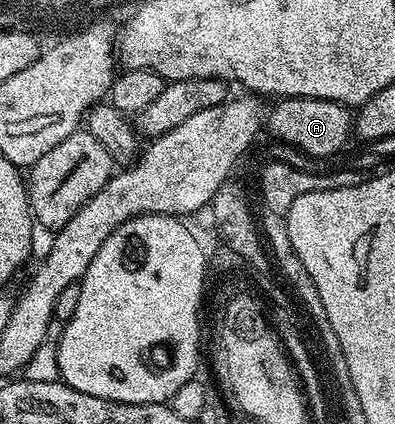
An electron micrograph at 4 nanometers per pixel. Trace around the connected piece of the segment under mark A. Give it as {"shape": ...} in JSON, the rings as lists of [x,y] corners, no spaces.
{"shape":[[[289,97],[274,102],[275,106],[269,109],[269,129],[279,141],[308,153],[311,157],[331,157],[339,153],[347,145],[347,140],[353,137],[353,113],[350,108],[329,99],[313,99],[312,97]]]}

